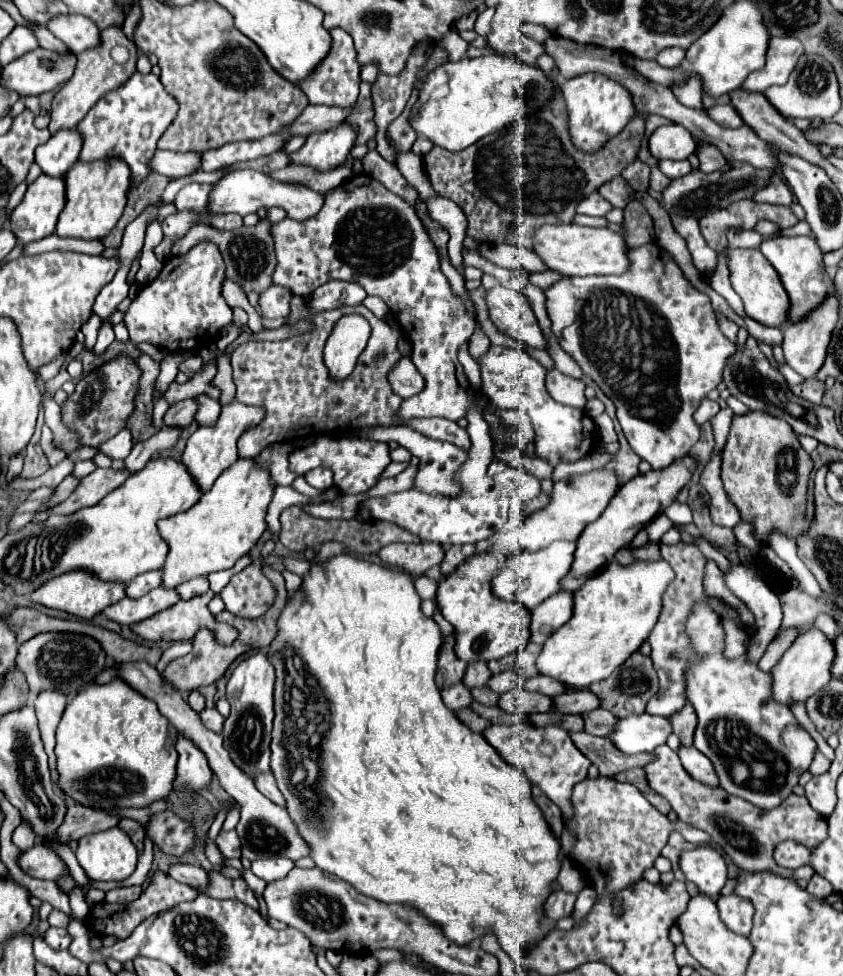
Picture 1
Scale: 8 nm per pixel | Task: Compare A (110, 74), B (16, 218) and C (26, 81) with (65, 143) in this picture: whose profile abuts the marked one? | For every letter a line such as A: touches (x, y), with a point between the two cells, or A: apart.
A: touches (62, 129)
B: touches (53, 175)
C: apart

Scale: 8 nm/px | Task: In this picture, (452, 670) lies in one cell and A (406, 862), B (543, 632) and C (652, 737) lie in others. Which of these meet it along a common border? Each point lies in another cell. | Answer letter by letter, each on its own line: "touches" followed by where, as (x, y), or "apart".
A: touches (434, 674)
B: apart
C: apart

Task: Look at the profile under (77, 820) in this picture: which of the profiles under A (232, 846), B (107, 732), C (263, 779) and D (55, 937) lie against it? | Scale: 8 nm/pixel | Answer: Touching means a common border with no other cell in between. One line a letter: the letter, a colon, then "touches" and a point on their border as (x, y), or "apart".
A: apart
B: touches (87, 807)
C: apart
D: apart

